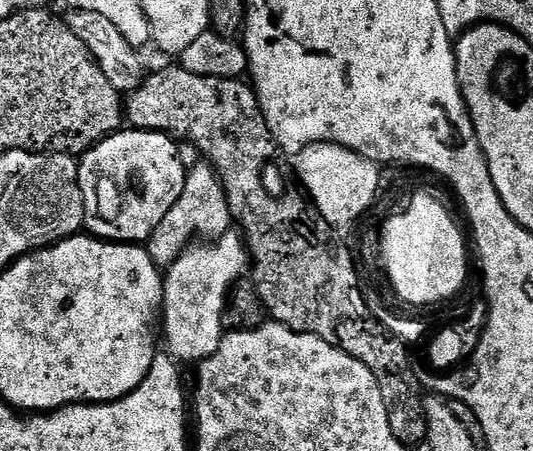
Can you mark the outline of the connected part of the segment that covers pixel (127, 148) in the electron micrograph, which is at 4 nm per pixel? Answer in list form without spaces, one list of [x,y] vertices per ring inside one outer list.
[[[122,129],[102,139],[80,156],[77,164],[78,185],[85,202],[85,227],[98,239],[114,243],[144,244],[155,233],[159,221],[171,213],[171,205],[183,193],[187,170],[177,156],[178,144],[161,131]]]

